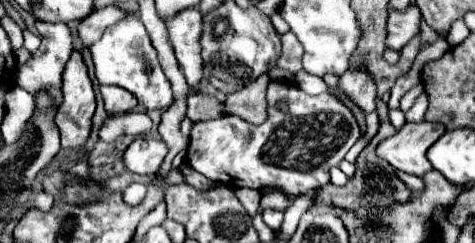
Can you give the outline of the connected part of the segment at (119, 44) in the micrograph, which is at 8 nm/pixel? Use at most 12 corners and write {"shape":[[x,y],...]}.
{"shape":[[137,16],[91,46],[99,84],[147,110],[172,104],[171,84]]}

